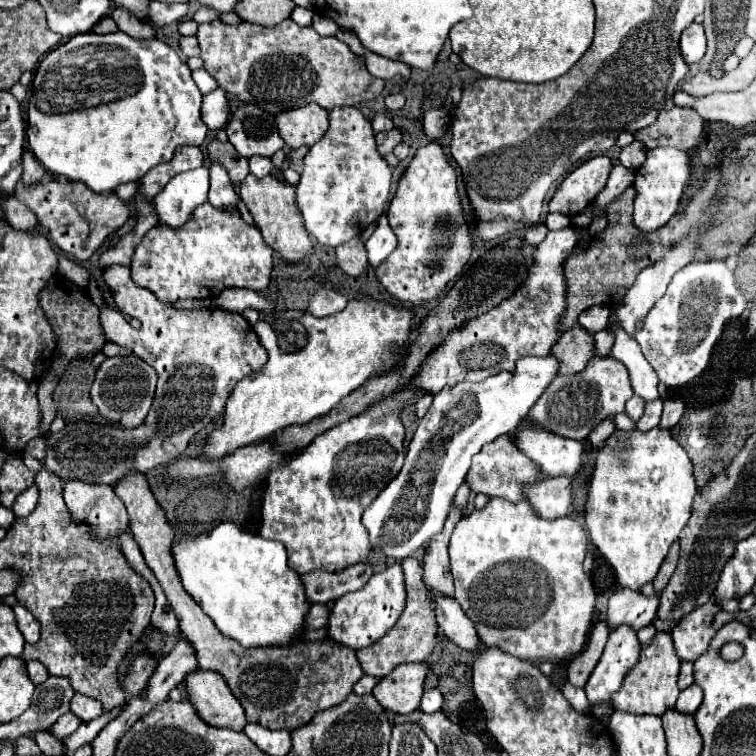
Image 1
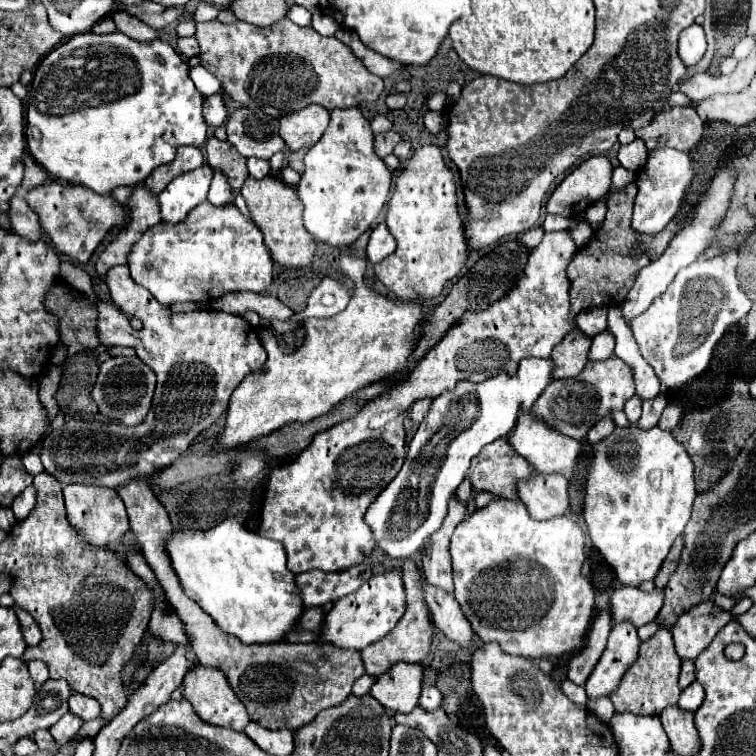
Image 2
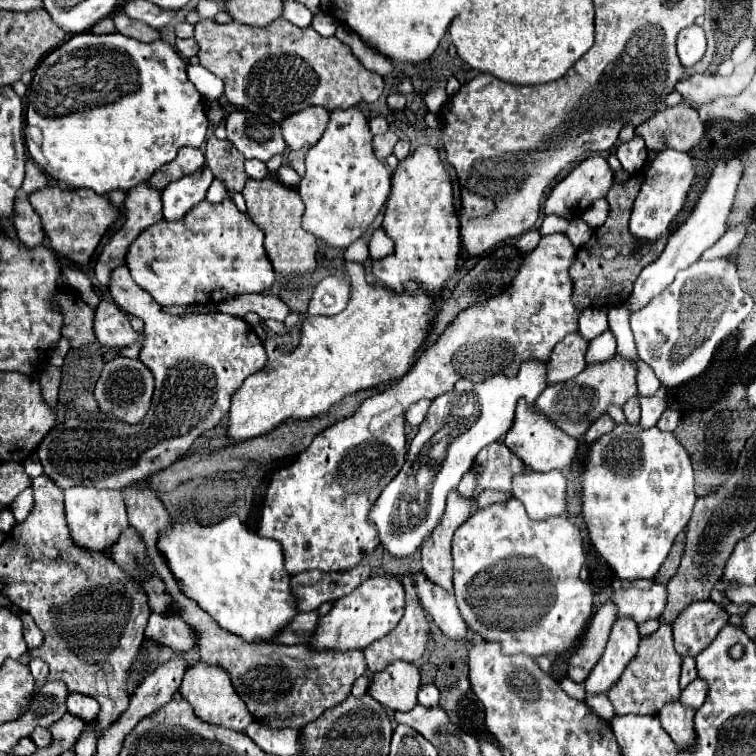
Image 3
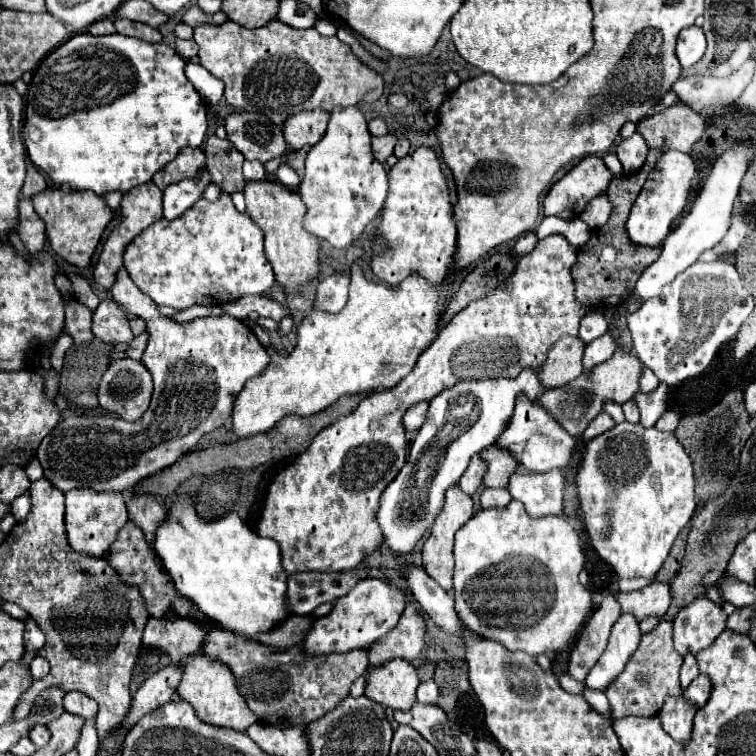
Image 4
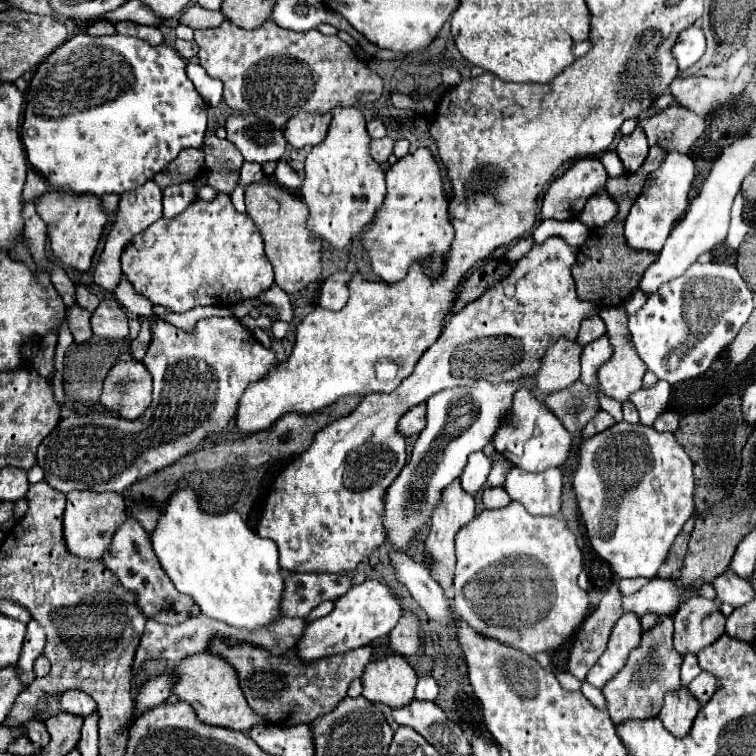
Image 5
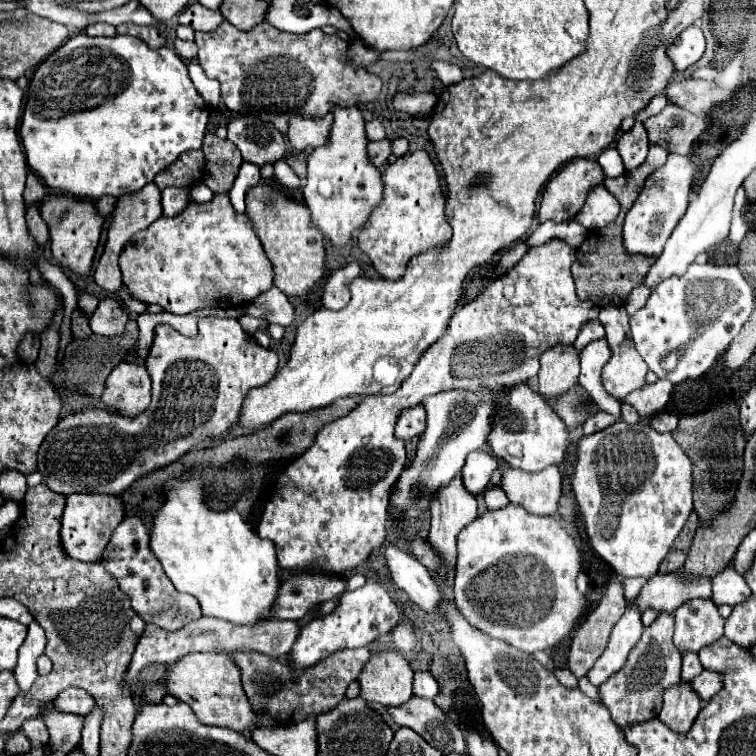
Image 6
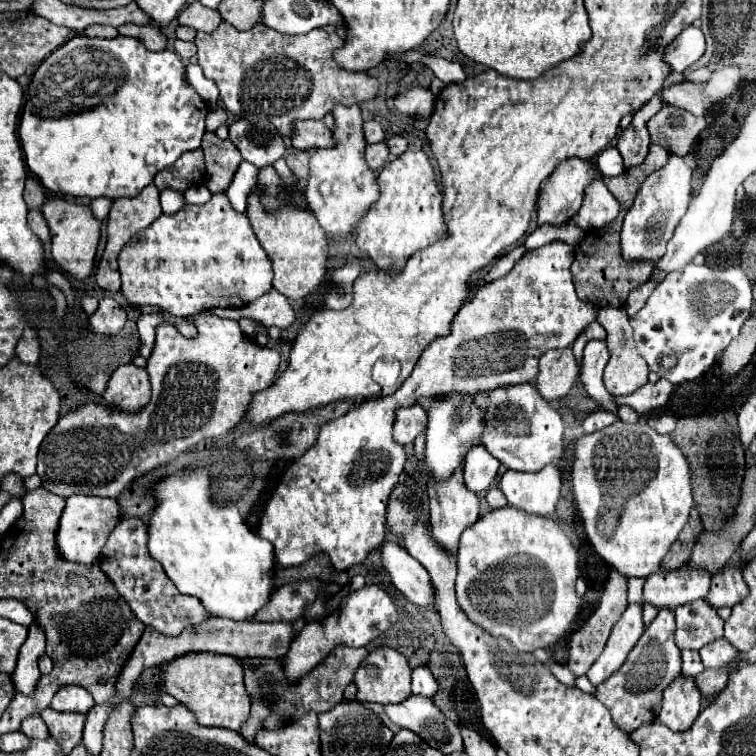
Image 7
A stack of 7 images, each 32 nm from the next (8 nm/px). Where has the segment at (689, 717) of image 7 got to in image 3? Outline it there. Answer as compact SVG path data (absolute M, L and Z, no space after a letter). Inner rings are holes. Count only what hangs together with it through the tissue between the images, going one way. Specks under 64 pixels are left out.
M670 702L658 714L662 728L668 732L672 742L682 752L690 752L696 744L696 730L694 730L694 710L686 710L680 702Z

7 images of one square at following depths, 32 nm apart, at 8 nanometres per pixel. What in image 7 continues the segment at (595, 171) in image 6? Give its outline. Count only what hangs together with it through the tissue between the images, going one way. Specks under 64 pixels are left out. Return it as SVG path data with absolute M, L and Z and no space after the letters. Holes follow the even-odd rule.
M571 158L562 161L562 166L558 166L548 182L544 182L542 190L540 190L540 196L538 196L538 224L564 224L568 222L582 206L582 200L584 200L584 190L594 182L596 174L600 173L596 164L592 164L586 161L583 161L579 158Z

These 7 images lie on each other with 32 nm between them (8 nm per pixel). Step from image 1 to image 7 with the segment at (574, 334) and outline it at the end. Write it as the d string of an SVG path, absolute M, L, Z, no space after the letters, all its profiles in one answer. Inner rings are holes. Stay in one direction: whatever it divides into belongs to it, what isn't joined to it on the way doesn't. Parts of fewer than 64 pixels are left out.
M572 348L548 350L540 358L540 372L536 376L536 388L546 400L560 400L568 396L576 386L580 366L572 354Z

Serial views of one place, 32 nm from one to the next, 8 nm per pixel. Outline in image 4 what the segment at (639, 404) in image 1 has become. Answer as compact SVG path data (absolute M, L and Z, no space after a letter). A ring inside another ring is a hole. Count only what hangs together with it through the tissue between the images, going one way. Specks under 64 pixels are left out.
M634 400L624 402L624 404L622 404L622 410L624 410L624 416L626 416L626 420L628 420L628 422L636 424L636 422L640 420L640 412L638 412L638 406L636 406L636 402L634 402Z

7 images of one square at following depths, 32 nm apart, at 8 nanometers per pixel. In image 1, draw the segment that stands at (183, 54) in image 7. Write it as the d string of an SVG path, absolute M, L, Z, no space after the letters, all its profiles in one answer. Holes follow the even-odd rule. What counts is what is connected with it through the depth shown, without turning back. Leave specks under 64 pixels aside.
M182 36L180 48L182 48L184 56L198 56L200 54L200 46L198 46L198 40L194 36Z

